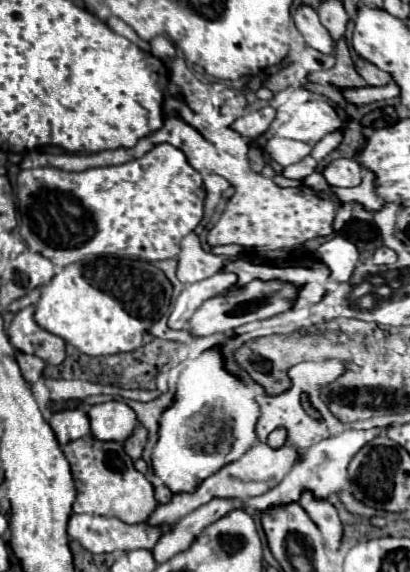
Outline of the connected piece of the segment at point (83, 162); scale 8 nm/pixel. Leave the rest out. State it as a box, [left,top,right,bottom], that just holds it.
[20,117,340,253]

